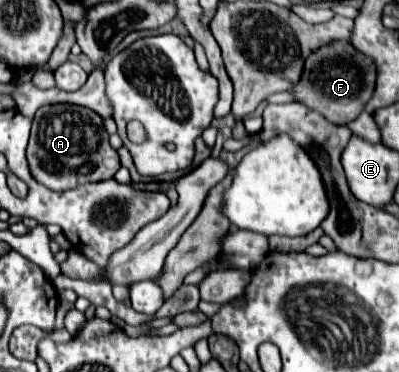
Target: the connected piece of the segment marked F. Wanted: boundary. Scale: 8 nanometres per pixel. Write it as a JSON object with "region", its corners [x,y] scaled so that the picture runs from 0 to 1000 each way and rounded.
{"region":[[[842,110],[842,116],[822,116],[822,121],[802,126],[797,137],[787,137],[772,153],[762,202],[737,228],[732,250],[742,255],[742,266],[752,277],[807,304],[822,325],[867,336],[907,304],[917,272],[932,261],[937,223],[942,223],[937,164],[927,153],[897,142],[877,116]]]}

